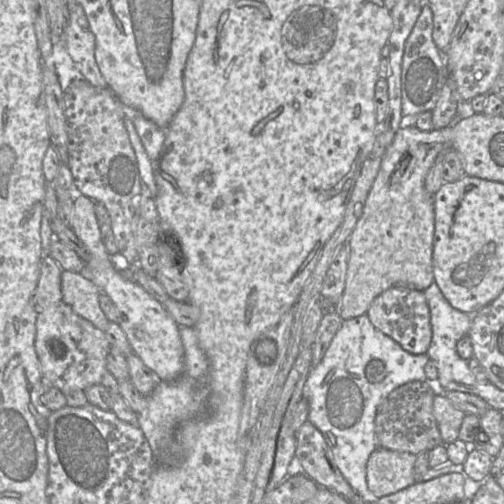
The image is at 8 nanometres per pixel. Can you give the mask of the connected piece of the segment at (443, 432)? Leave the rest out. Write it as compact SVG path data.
M437 394L433 400L433 414L443 444L448 445L457 440L466 413L455 407L445 395Z

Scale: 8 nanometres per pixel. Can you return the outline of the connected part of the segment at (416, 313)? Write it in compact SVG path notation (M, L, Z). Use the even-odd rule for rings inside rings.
M392 287L378 295L366 315L372 325L397 342L405 351L419 355L428 351L432 340L430 311L423 291Z

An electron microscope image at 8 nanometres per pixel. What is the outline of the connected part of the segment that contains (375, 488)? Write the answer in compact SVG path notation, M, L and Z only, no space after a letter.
M382 447L370 455L367 462L367 485L374 498L394 494L416 482L455 473L463 473L462 465L447 463L441 467L430 468L417 476L414 465L417 456L408 452L393 451Z

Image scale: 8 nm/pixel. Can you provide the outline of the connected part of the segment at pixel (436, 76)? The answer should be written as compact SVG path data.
M423 3L421 13L405 42L402 57L401 102L403 116L417 116L422 112L432 112L440 98L446 80L445 53L435 45L432 31L433 14L430 6Z

